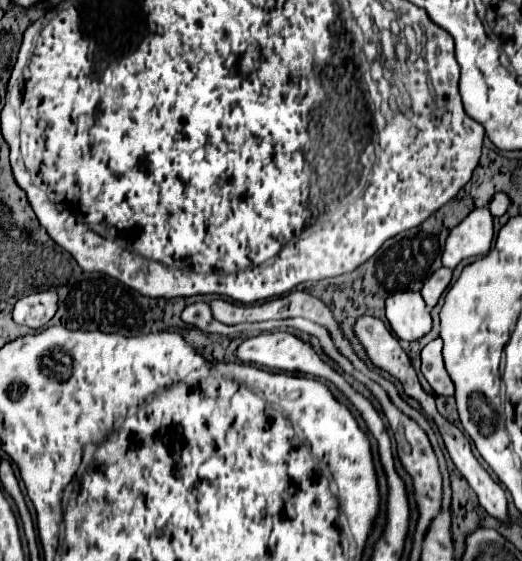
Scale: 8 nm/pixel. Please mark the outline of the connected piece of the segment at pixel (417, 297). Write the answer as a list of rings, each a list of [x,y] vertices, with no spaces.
[[[399,292],[387,298],[387,320],[393,332],[407,342],[415,342],[431,332],[433,320],[419,292]]]

